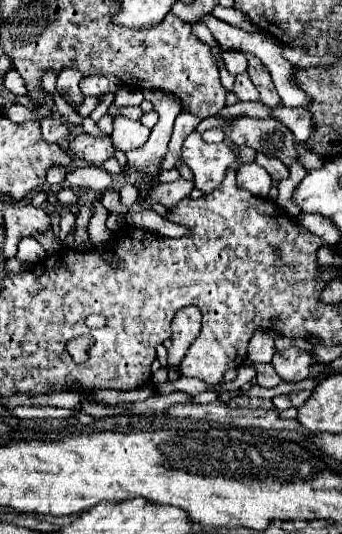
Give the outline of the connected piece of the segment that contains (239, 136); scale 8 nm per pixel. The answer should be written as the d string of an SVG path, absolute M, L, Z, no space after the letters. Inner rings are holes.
M217 114L201 120L201 124L197 126L199 132L205 132L209 128L221 128L231 144L249 146L255 152L283 160L287 166L297 160L295 136L277 120L261 120L251 116L223 118L221 114Z

